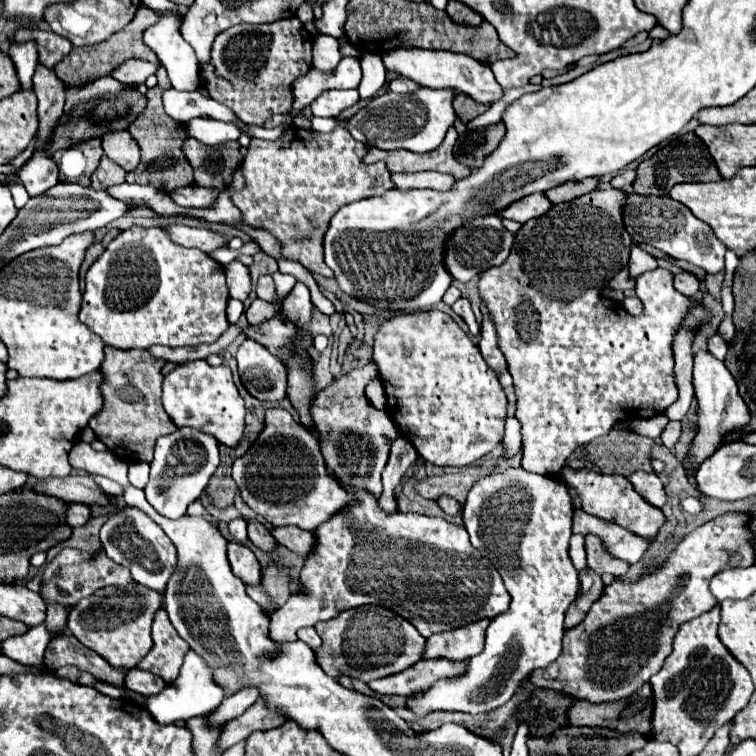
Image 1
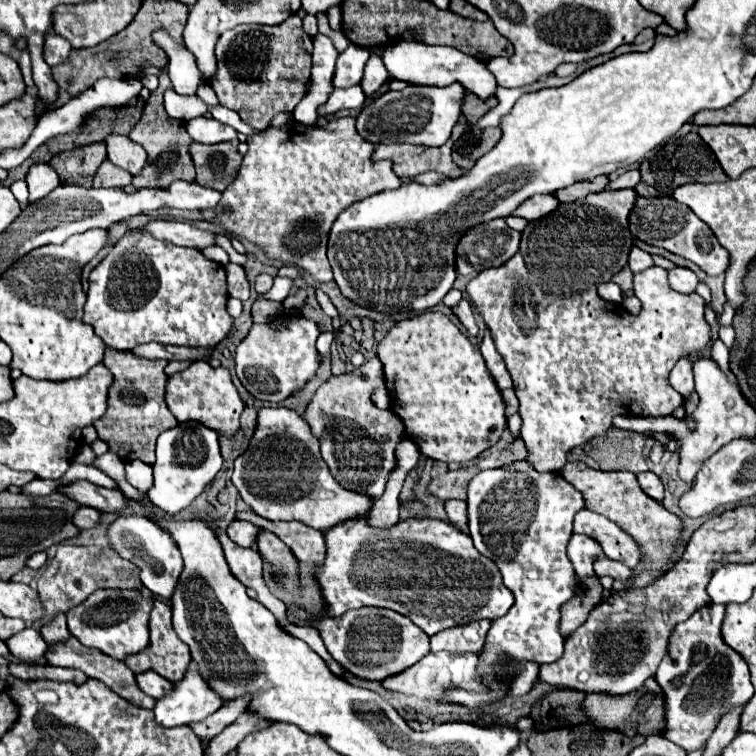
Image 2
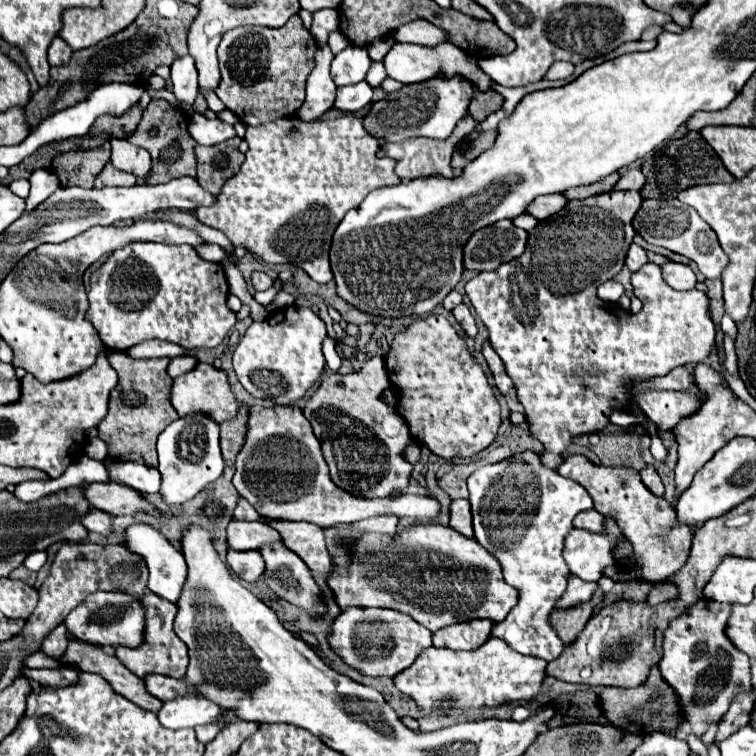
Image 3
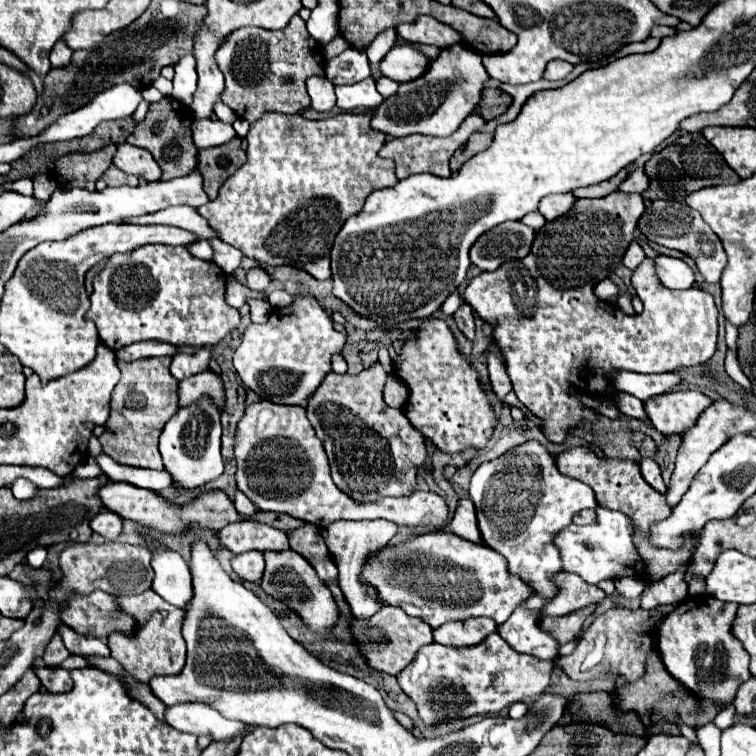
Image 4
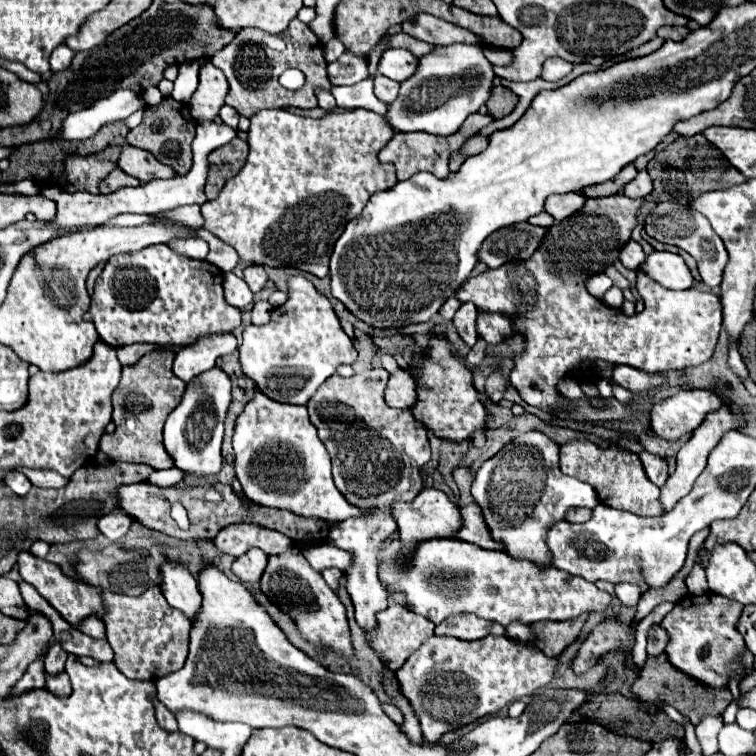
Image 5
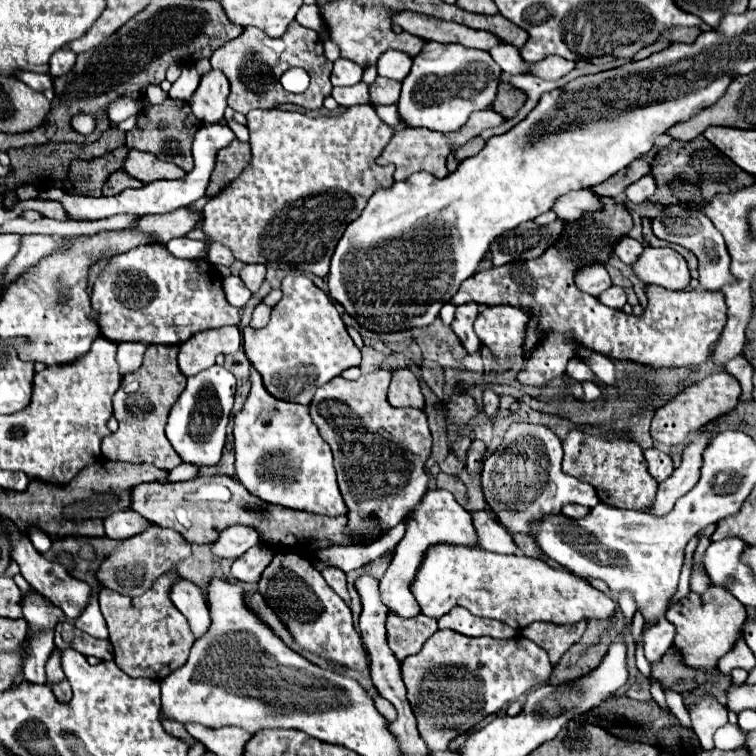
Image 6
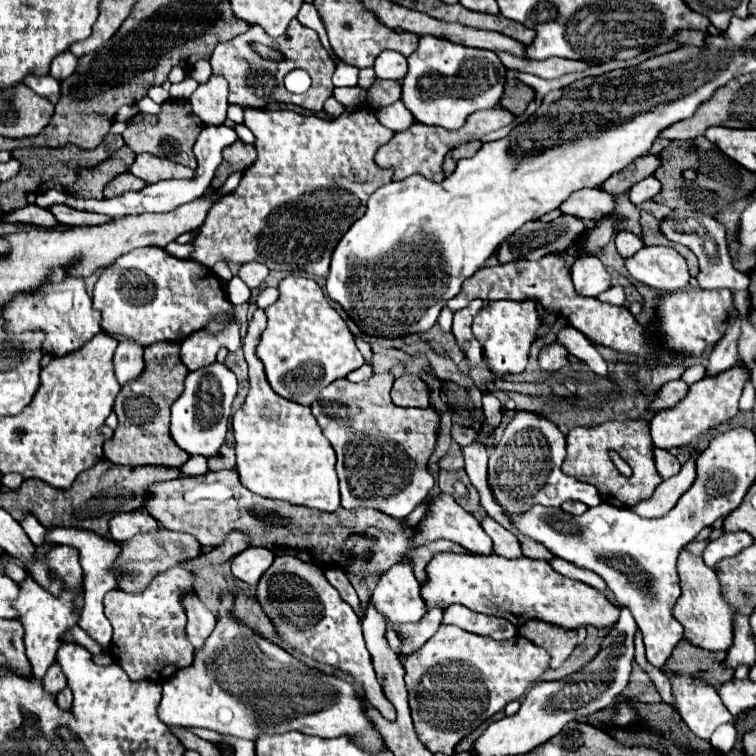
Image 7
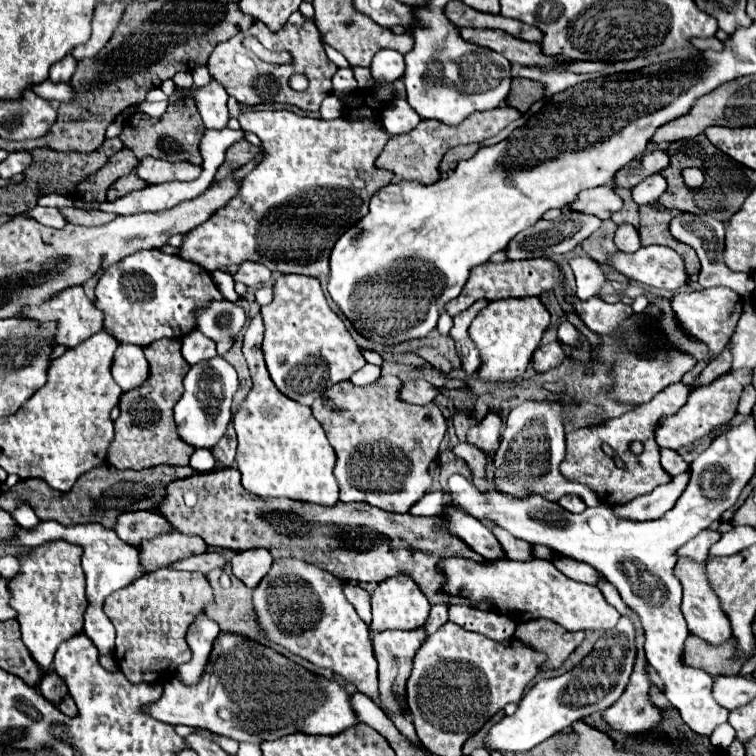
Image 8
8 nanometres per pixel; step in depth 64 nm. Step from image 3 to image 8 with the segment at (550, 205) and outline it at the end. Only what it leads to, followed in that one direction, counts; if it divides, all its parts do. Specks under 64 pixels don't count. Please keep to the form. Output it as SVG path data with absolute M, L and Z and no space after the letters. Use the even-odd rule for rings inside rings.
M612 186L590 188L590 190L580 192L580 196L572 204L568 204L568 208L574 212L598 216L600 220L608 220L614 212L622 208L622 200Z

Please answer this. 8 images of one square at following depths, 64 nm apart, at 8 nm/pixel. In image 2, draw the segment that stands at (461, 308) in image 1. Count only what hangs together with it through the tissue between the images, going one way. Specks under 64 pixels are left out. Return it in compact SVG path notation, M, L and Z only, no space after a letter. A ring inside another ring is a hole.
M462 298L462 300L452 308L452 312L460 318L460 322L466 326L466 330L468 330L470 336L476 336L476 334L478 334L478 326L476 326L476 320L474 320L474 314L472 314L472 308L470 308L470 302L468 302L468 300Z

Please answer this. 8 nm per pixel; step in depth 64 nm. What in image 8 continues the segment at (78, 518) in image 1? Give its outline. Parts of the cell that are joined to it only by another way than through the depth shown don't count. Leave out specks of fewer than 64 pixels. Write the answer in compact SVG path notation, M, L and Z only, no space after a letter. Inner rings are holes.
M150 510L124 512L116 518L116 526L114 526L118 538L134 546L138 546L140 540L150 540L158 534L166 534L172 530L174 530L172 524L164 516Z

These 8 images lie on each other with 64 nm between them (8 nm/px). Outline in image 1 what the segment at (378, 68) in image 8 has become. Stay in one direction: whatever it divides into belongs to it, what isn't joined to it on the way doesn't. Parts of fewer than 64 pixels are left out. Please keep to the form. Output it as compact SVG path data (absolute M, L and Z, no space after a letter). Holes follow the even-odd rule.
M398 48L394 52L382 54L382 62L386 70L396 70L400 76L406 76L420 86L426 88L454 88L456 92L464 92L479 103L495 102L495 97L501 97L503 89L496 82L490 66L472 60L470 56L460 56L444 50L420 50L420 48Z

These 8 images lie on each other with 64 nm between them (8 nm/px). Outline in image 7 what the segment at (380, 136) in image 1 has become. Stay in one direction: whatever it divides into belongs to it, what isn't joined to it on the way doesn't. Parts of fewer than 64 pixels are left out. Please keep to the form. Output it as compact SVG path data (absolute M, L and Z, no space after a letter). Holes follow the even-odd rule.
M424 36L418 50L408 58L408 74L402 80L402 102L416 116L416 122L456 130L472 112L498 106L504 92L504 76L506 68L494 52Z

